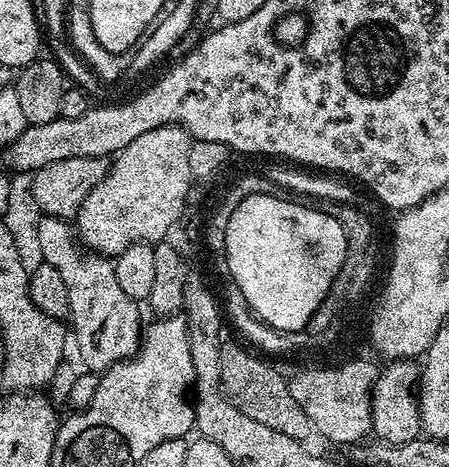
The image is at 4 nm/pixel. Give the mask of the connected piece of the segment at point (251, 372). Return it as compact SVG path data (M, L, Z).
M225 343L221 349L222 354L220 375L221 384L225 393L240 412L248 418L270 426L279 433L298 441L309 441L314 428L311 420L294 399L289 381L264 361L256 358L248 351L236 344Z

